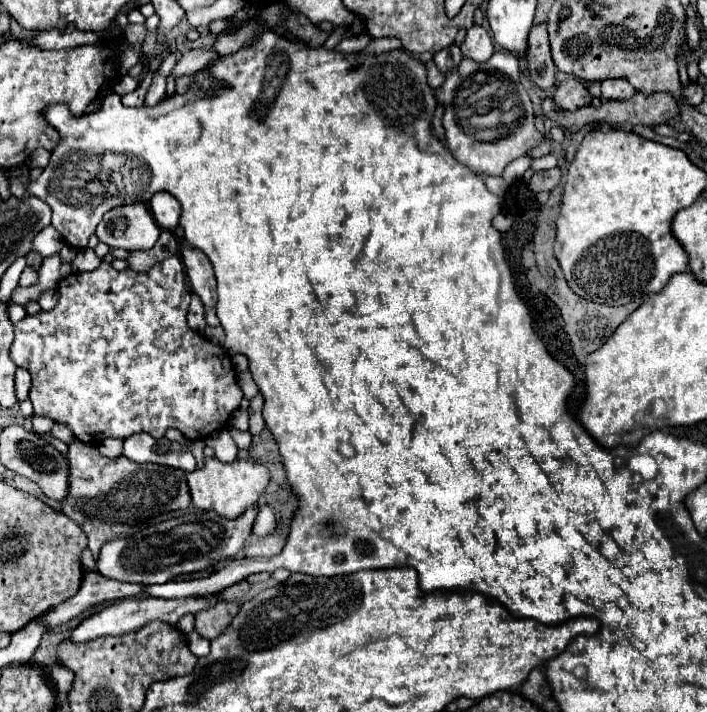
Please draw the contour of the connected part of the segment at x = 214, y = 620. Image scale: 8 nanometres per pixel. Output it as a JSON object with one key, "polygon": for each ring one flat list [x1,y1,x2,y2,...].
{"polygon":[[226,601,216,603,214,607,208,607,200,613,196,613,194,631,200,633,200,637,212,641,220,635,220,631,226,629,226,625,238,613,238,609,240,609,238,603,226,603]]}

